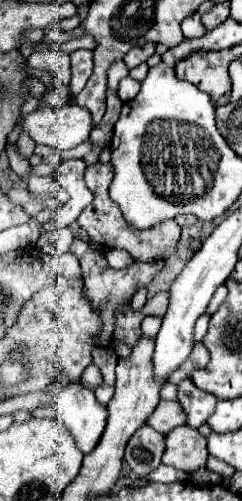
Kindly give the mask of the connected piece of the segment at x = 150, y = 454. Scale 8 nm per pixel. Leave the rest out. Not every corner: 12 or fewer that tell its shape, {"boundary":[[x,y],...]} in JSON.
{"boundary":[[142,426],[124,460],[144,478],[160,464],[164,434]]}

